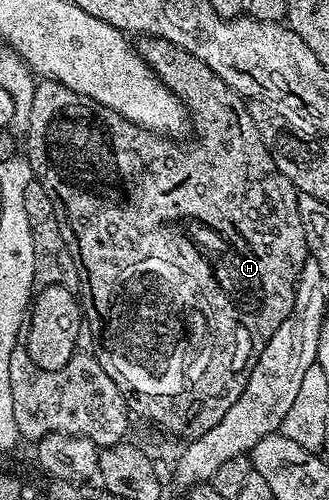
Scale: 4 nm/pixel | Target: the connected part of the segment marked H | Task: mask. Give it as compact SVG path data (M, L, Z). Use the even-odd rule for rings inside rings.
M145 36L142 41L142 44L139 44L141 56L152 66L153 73L181 99L186 113L191 117L191 128L193 124L198 138L205 140L205 144L197 140L184 148L183 145L173 141L176 139L166 138L148 128L141 128L120 116L115 110L63 86L57 80L42 79L33 89L31 114L27 125L29 133L25 136L23 152L34 177L49 191L49 196L53 200L59 222L59 234L63 234L63 242L71 258L77 263L81 303L93 300L93 296L105 296L105 300L97 300L97 304L93 304L93 312L85 312L84 323L87 325L89 337L93 339L100 359L114 371L120 381L124 381L127 390L164 397L179 394L182 389L189 387L201 376L203 368L209 368L209 360L205 360L206 352L209 352L209 344L213 344L213 360L217 358L217 366L215 366L217 370L213 368L213 372L207 372L207 376L202 376L205 379L203 392L207 394L207 404L203 406L203 412L192 413L191 422L176 424L171 430L173 436L182 436L182 441L188 442L194 440L196 436L207 434L207 430L211 430L211 426L215 426L215 422L219 422L219 418L223 418L223 414L227 414L227 410L235 406L239 394L243 394L247 378L243 374L243 368L237 368L237 374L233 376L233 364L250 364L252 368L255 366L259 354L263 354L263 346L267 346L271 334L279 330L279 322L283 322L283 318L291 314L291 306L295 302L297 293L297 280L310 255L307 240L304 238L302 219L299 218L297 188L289 181L287 174L283 174L279 166L275 166L255 126L246 97L241 96L231 86L227 86L227 82L223 82L223 78L219 78L219 74L215 74L211 66L195 58L195 54L175 46L171 41L158 36ZM189 324L193 324L193 328L201 328L201 324L213 324L213 340L189 340L189 332L181 332L181 328L189 328Z

